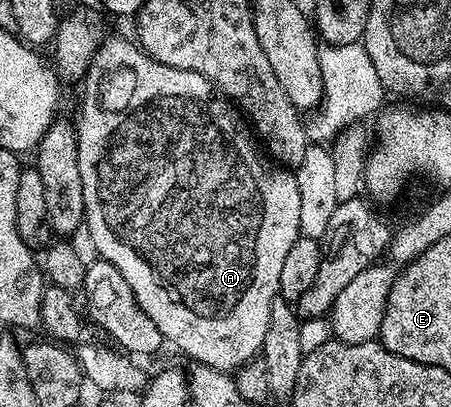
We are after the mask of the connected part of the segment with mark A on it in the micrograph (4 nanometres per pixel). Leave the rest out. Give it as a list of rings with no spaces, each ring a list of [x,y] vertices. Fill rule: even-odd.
[[[108,36],[91,60],[83,87],[77,136],[81,187],[85,199],[83,215],[86,234],[93,237],[100,258],[113,263],[113,267],[121,271],[121,279],[125,279],[133,295],[137,295],[141,311],[145,311],[145,315],[149,315],[149,319],[157,323],[157,331],[161,331],[164,342],[171,344],[172,341],[185,356],[192,357],[190,360],[200,365],[224,371],[242,369],[247,362],[260,356],[265,343],[269,307],[279,292],[281,266],[285,264],[289,247],[293,247],[295,240],[301,236],[301,191],[297,187],[294,172],[290,168],[272,163],[264,156],[252,130],[245,124],[236,106],[209,79],[205,79],[205,75],[197,75],[197,71],[181,71],[177,67],[169,67],[156,61],[148,53],[144,53],[134,40],[126,41],[123,37]]]

